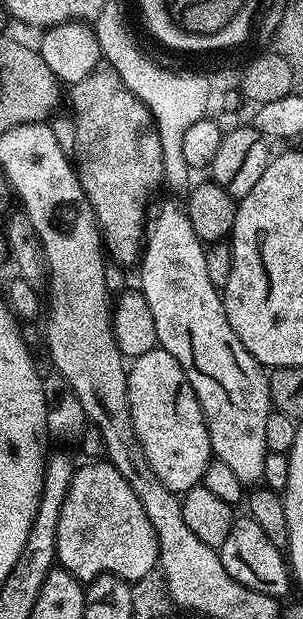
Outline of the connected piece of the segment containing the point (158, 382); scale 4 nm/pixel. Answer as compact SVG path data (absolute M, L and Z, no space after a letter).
M155 348L132 359L128 372L131 420L135 424L135 436L139 436L143 452L147 452L151 472L174 492L201 485L203 472L214 455L200 402L179 360L171 352Z

